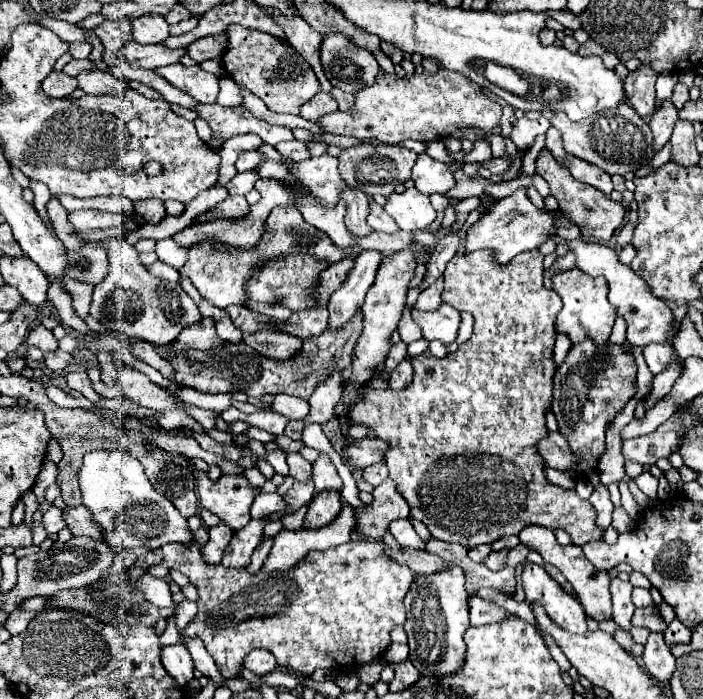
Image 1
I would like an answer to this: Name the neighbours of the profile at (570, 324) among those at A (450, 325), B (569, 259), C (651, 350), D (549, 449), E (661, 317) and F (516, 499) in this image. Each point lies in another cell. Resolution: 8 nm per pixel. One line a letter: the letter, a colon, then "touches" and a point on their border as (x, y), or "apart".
A: apart
B: touches (560, 272)
C: apart
D: apart
E: touches (607, 284)
F: touches (559, 311)

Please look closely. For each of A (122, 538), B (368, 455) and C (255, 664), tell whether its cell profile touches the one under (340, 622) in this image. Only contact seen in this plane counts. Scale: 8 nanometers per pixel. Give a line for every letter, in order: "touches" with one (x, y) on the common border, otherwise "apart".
A: touches (179, 542)
B: apart
C: touches (262, 648)

